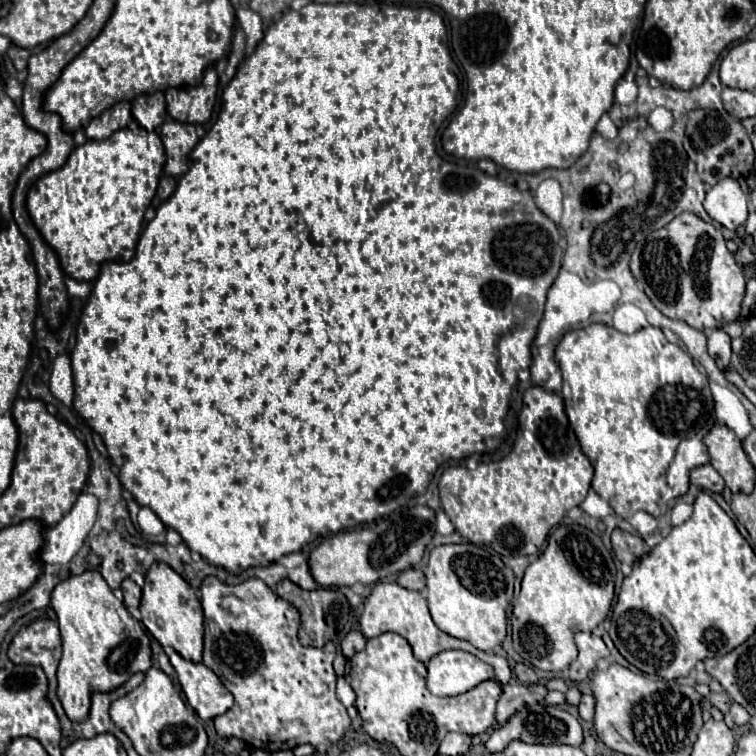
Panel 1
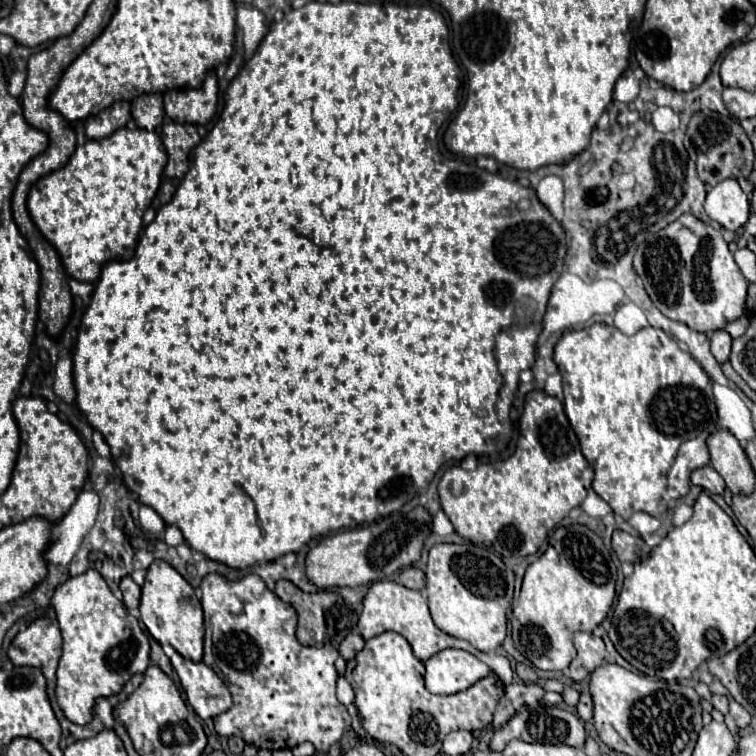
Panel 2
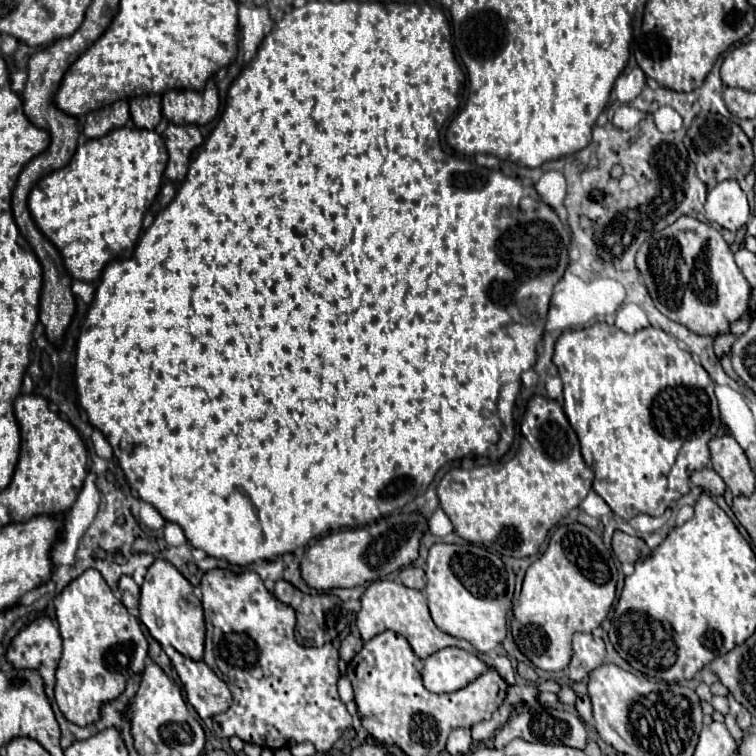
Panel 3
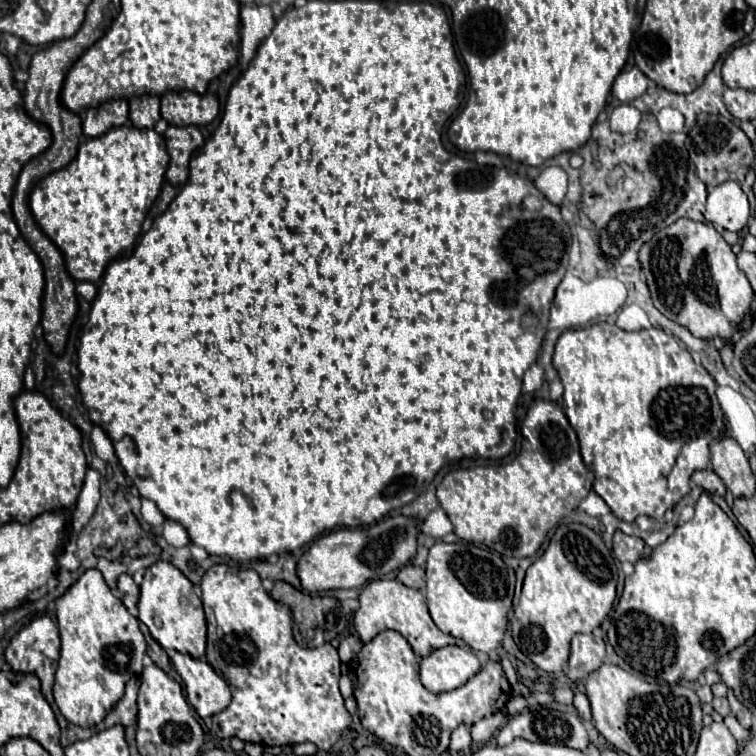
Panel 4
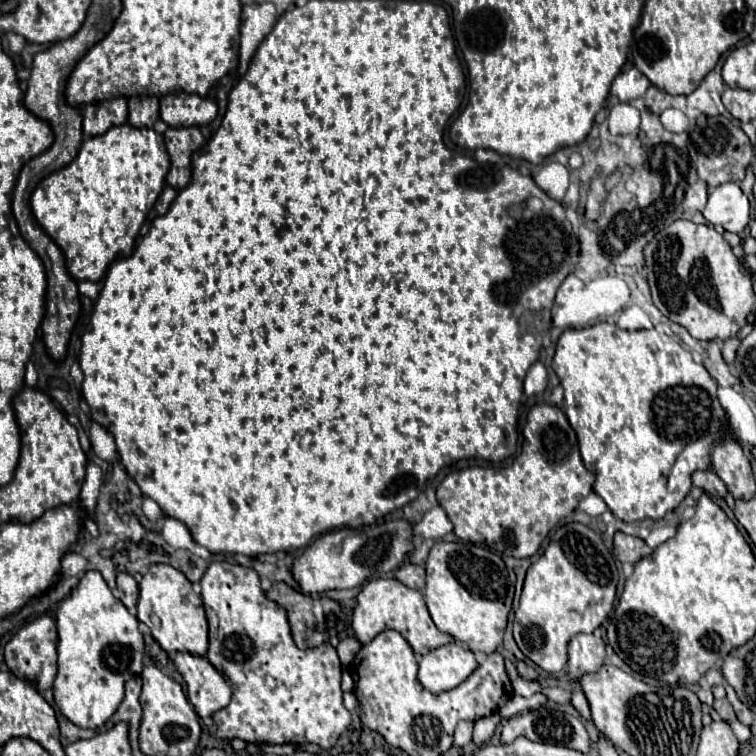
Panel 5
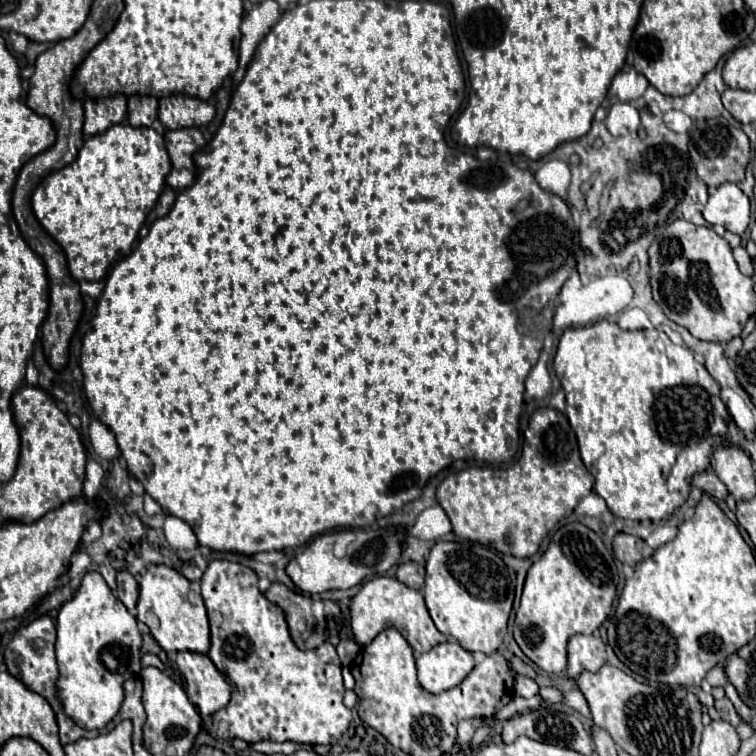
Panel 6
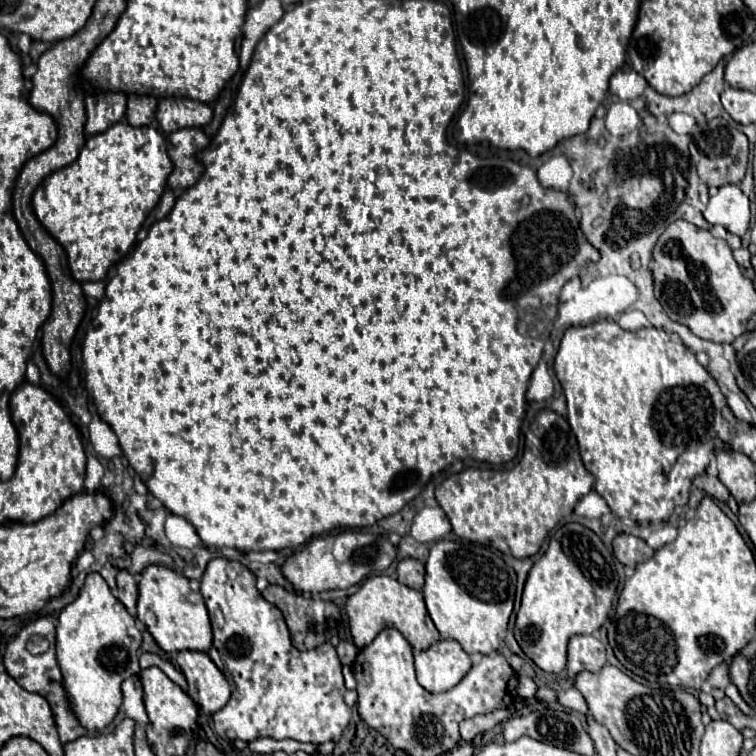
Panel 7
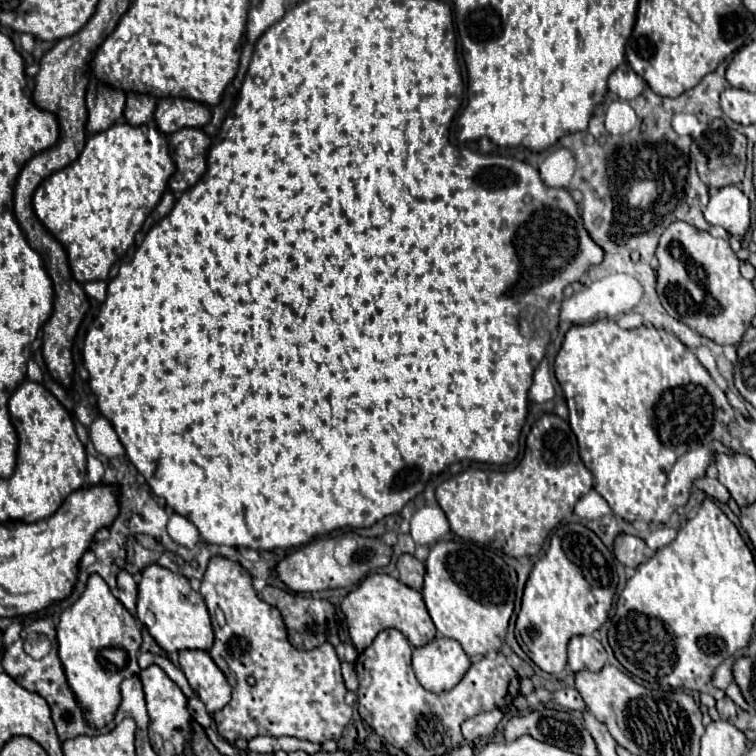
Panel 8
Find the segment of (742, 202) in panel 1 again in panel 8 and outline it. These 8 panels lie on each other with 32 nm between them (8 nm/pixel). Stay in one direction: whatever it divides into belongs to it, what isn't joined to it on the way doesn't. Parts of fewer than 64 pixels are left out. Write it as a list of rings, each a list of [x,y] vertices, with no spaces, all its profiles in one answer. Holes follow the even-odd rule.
[[[724,186],[710,196],[710,202],[704,210],[704,218],[710,224],[718,224],[718,226],[726,228],[726,232],[732,236],[744,236],[746,230],[750,228],[750,202],[738,186]]]

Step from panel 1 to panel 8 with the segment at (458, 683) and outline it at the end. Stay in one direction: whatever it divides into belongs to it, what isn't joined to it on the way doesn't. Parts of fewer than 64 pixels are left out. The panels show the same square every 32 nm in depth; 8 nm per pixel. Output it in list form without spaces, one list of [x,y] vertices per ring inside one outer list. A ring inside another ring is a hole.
[[[440,636],[426,646],[416,648],[412,662],[418,682],[430,692],[446,692],[454,688],[470,668],[470,658],[462,646],[452,638]]]

